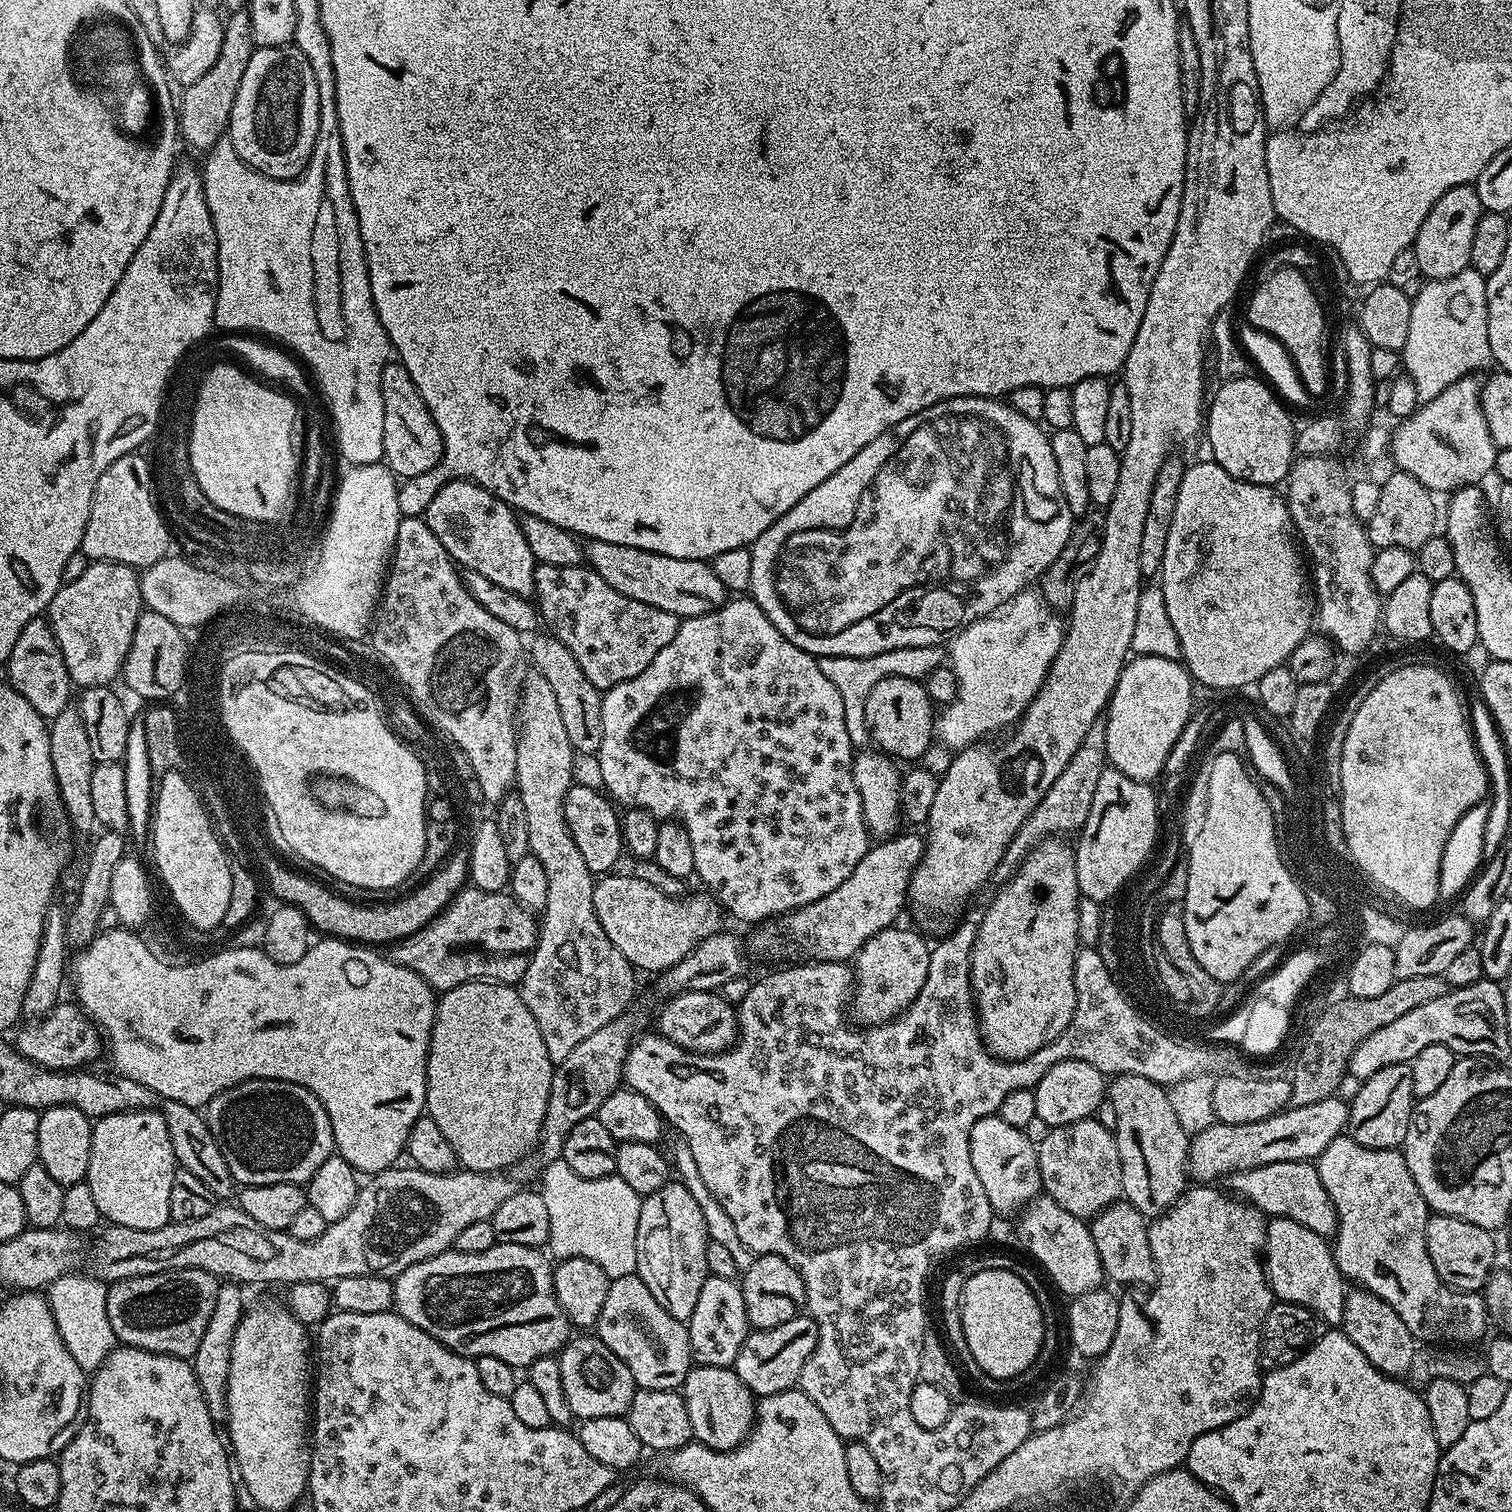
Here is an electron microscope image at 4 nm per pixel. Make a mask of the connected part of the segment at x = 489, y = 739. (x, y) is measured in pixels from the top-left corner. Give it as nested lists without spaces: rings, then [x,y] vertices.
[[[405,516],[398,522],[398,538],[394,542],[394,550],[392,551],[392,559],[390,561],[390,571],[387,573],[384,581],[384,591],[381,595],[380,603],[377,607],[375,616],[378,617],[380,625],[376,627],[375,633],[372,637],[376,640],[377,648],[380,648],[380,652],[382,652],[384,656],[388,656],[388,659],[392,660],[393,665],[396,666],[393,673],[400,673],[400,677],[402,678],[400,684],[403,687],[403,691],[406,693],[407,699],[410,701],[411,707],[413,704],[413,706],[420,711],[417,713],[419,713],[423,719],[434,722],[435,724],[443,724],[444,728],[448,728],[448,731],[452,732],[452,735],[456,736],[456,740],[460,741],[460,744],[464,745],[465,752],[468,752],[469,756],[472,756],[476,772],[479,773],[481,779],[480,783],[484,785],[484,791],[488,794],[488,796],[494,796],[498,801],[503,800],[505,796],[509,795],[509,793],[513,791],[516,783],[516,737],[518,735],[518,720],[516,715],[518,712],[518,692],[514,687],[514,680],[512,684],[512,675],[515,674],[516,667],[520,664],[520,640],[522,640],[521,633],[510,630],[510,626],[506,626],[506,622],[502,622],[500,619],[494,618],[494,614],[489,614],[486,610],[482,610],[482,606],[478,606],[478,602],[474,602],[474,598],[470,594],[470,590],[464,585],[464,578],[458,571],[456,561],[450,558],[450,554],[446,550],[446,546],[442,546],[442,542],[438,542],[438,538],[434,538],[434,530],[430,530],[430,526],[426,526],[424,519],[418,516]]]

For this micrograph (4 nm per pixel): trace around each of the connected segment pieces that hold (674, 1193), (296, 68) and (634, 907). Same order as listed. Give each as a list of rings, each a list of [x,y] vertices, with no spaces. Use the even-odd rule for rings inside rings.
[[[681,1182],[664,1184],[641,1199],[635,1275],[646,1282],[646,1290],[658,1298],[658,1306],[662,1306],[666,1314],[685,1322],[694,1314],[698,1293],[709,1277],[706,1266],[708,1241],[703,1212],[694,1200],[694,1195]]]
[[[292,44],[282,46],[270,46],[269,48],[256,48],[250,58],[250,63],[246,65],[246,74],[242,74],[242,86],[238,86],[238,94],[234,98],[234,110],[228,119],[227,139],[231,140],[234,150],[238,150],[240,157],[248,163],[251,168],[266,174],[270,178],[279,180],[293,180],[295,176],[304,173],[304,167],[308,165],[308,159],[312,157],[312,151],[318,138],[318,126],[320,125],[320,107],[318,106],[318,82],[314,82],[314,70],[310,70],[310,62],[302,50],[298,50]]]
[[[631,874],[616,875],[601,875],[593,883],[594,914],[598,914],[598,922],[602,922],[602,930],[606,930],[606,938],[610,938],[610,942],[614,942],[614,946],[618,946],[618,950],[622,950],[624,957],[632,963],[633,969],[639,970],[641,973],[644,971],[662,974],[667,968],[675,968],[678,962],[682,962],[682,958],[690,955],[706,938],[721,931],[722,909],[711,895],[685,895],[683,898],[667,896],[662,889],[650,885],[649,882],[642,882]]]

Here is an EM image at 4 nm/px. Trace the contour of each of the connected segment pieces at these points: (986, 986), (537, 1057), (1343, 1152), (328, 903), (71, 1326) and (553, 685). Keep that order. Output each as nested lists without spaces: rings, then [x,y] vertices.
[[[1049,838],[1043,840],[1038,847],[1029,852],[1028,857],[1021,862],[1019,868],[999,885],[1000,893],[988,904],[984,917],[978,920],[976,937],[974,938],[974,950],[970,954],[970,978],[972,990],[977,1004],[977,1019],[980,1026],[980,1036],[984,1040],[984,1047],[998,1060],[1021,1060],[1034,1050],[1042,1050],[1054,1038],[1070,1026],[1070,1018],[1074,1018],[1076,1009],[1076,991],[1074,990],[1074,966],[1076,954],[1081,947],[1080,935],[1078,934],[1078,906],[1081,901],[1080,887],[1078,886],[1078,870],[1076,869],[1076,854],[1071,843],[1067,844],[1064,838]]]
[[[472,980],[457,988],[443,993],[436,1001],[436,1021],[432,1027],[432,1037],[428,1047],[428,1085],[426,1086],[427,1115],[434,1118],[434,1123],[442,1130],[442,1135],[454,1146],[454,1154],[461,1169],[470,1172],[503,1172],[511,1170],[521,1163],[524,1155],[531,1153],[540,1143],[542,1118],[546,1118],[546,1102],[550,1098],[550,1082],[554,1065],[550,1054],[546,1054],[546,1042],[542,1042],[542,1030],[534,1022],[534,1014],[526,1010],[519,991],[507,984],[493,984],[487,980]]]
[[[1341,1134],[1322,1150],[1315,1165],[1322,1186],[1326,1186],[1326,1194],[1330,1194],[1330,1202],[1334,1202],[1336,1234],[1332,1257],[1345,1281],[1352,1283],[1353,1280],[1356,1283],[1353,1285],[1382,1298],[1382,1302],[1406,1322],[1406,1330],[1410,1330],[1417,1342],[1428,1346],[1472,1346],[1476,1344],[1475,1340],[1483,1341],[1484,1331],[1490,1328],[1483,1295],[1458,1292],[1448,1287],[1438,1278],[1434,1262],[1430,1262],[1426,1250],[1426,1222],[1430,1209],[1410,1174],[1410,1166],[1406,1166],[1403,1151],[1400,1148],[1367,1148],[1354,1142],[1351,1136]]]
[[[460,853],[444,867],[436,872],[428,885],[422,888],[412,900],[404,900],[404,904],[395,904],[389,908],[352,908],[352,904],[344,904],[344,900],[336,900],[336,896],[328,896],[324,888],[316,888],[316,884],[308,884],[308,880],[300,880],[300,876],[292,876],[292,872],[284,872],[284,868],[270,866],[266,880],[271,895],[277,896],[281,904],[289,904],[302,914],[306,914],[309,925],[316,928],[328,938],[347,940],[361,946],[391,946],[398,940],[404,940],[410,934],[422,930],[440,911],[445,908],[455,896],[469,883],[468,853]]]
[[[69,1274],[63,1280],[55,1280],[47,1289],[46,1299],[52,1307],[54,1322],[66,1350],[74,1354],[74,1362],[78,1362],[78,1366],[85,1370],[95,1370],[118,1344],[110,1326],[110,1318],[106,1314],[108,1284],[86,1274],[76,1275],[80,1274]]]
[[[536,634],[532,640],[532,664],[535,671],[550,682],[550,690],[554,690],[554,698],[558,698],[558,711],[562,713],[562,723],[566,726],[566,734],[570,738],[573,753],[581,757],[595,757],[602,746],[602,699],[601,689],[586,678],[582,666],[578,666],[578,658],[570,654],[570,650],[558,637],[551,634]]]

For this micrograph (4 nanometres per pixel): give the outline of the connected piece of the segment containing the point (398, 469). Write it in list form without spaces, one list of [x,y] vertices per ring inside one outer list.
[[[390,362],[382,370],[382,446],[384,447],[383,463],[387,464],[397,477],[407,478],[421,472],[432,472],[435,464],[439,465],[444,458],[444,439],[422,398],[410,370],[399,362]]]

